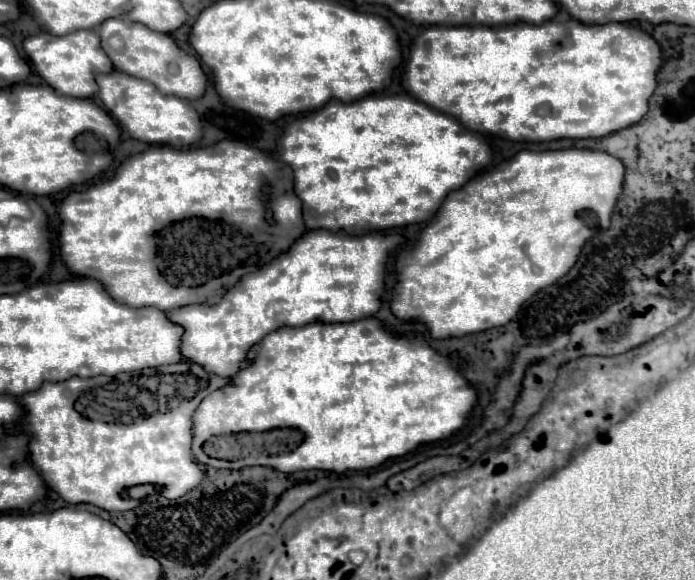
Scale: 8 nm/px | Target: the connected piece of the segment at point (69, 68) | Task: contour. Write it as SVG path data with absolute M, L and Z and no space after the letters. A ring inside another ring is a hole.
M41 25L41 32L24 40L24 52L34 66L34 70L56 90L64 96L78 96L78 98L92 98L98 92L96 74L110 74L114 66L106 52L100 46L100 36L96 30L82 30L72 32L66 36L46 36L46 30Z

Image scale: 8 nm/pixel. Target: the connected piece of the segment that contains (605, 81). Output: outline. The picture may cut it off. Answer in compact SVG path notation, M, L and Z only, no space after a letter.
M578 20L566 22L544 22L540 26L534 24L508 24L508 26L432 26L424 30L414 46L412 56L406 68L406 82L410 82L410 94L424 104L454 116L466 128L490 136L504 136L508 140L528 140L528 142L548 142L558 138L602 138L612 132L624 130L648 112L648 100L656 88L656 74L662 68L662 48L660 44L642 28L632 24L582 24Z

